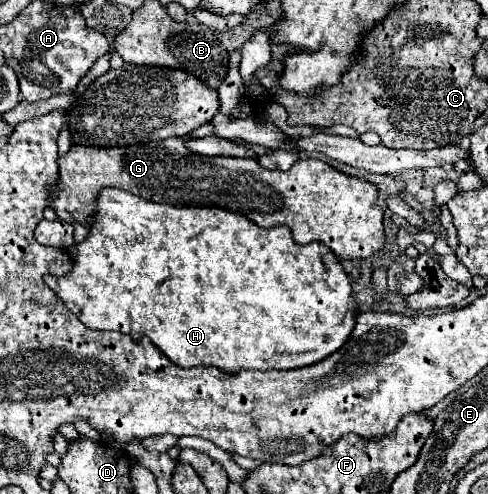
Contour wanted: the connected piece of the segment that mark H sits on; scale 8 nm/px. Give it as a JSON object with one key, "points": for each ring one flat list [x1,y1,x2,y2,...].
{"points":[[104,186,96,198,96,212,92,222,86,226,88,236,76,244,76,256,72,262,72,270,64,276,44,276,44,282,64,300,64,304,90,328,94,330,118,330,124,334,132,334,136,340,140,336,148,336,176,366,194,368,194,366,216,366,224,372,238,372,242,368,250,370,272,370,272,368,302,368,324,360,328,354,338,350,346,336,350,336,356,322,356,304,352,300,350,280,340,266,338,258,330,252,326,244,312,242,300,246,292,240,288,226,262,228,256,226,242,214,230,212,218,206,166,206,144,200,120,188]]}

